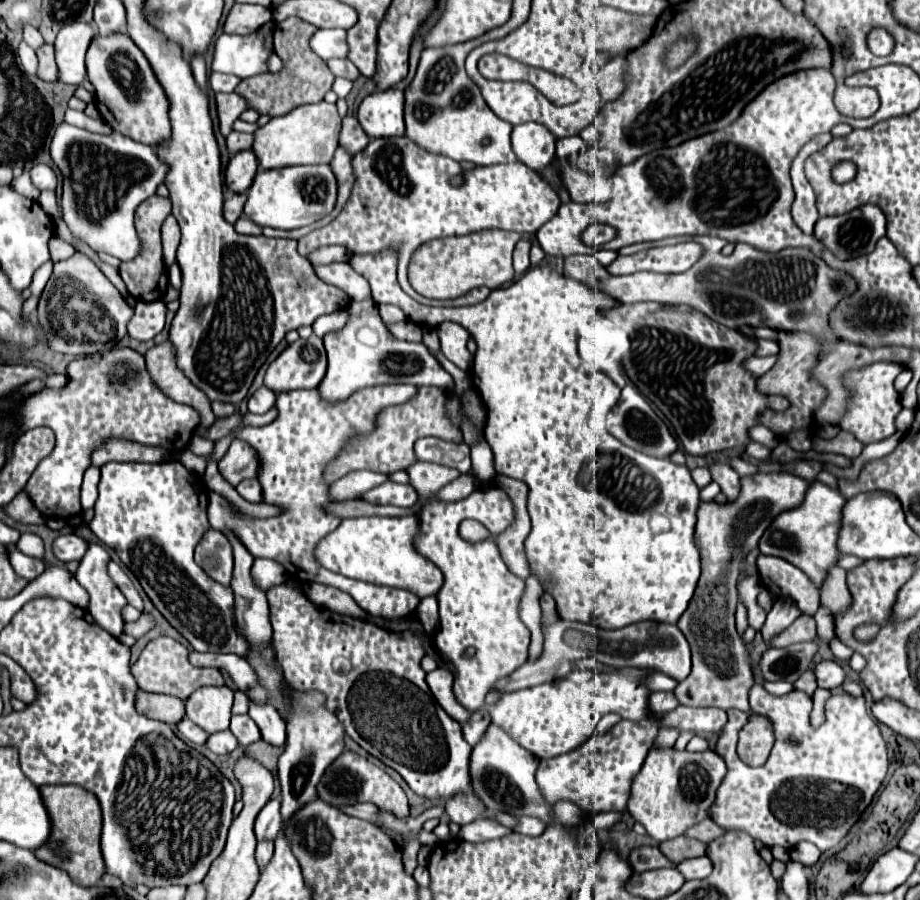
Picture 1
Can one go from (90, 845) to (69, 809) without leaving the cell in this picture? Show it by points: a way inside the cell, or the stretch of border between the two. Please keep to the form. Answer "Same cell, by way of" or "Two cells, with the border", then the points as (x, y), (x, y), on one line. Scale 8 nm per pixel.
Same cell, by way of (82, 824)

